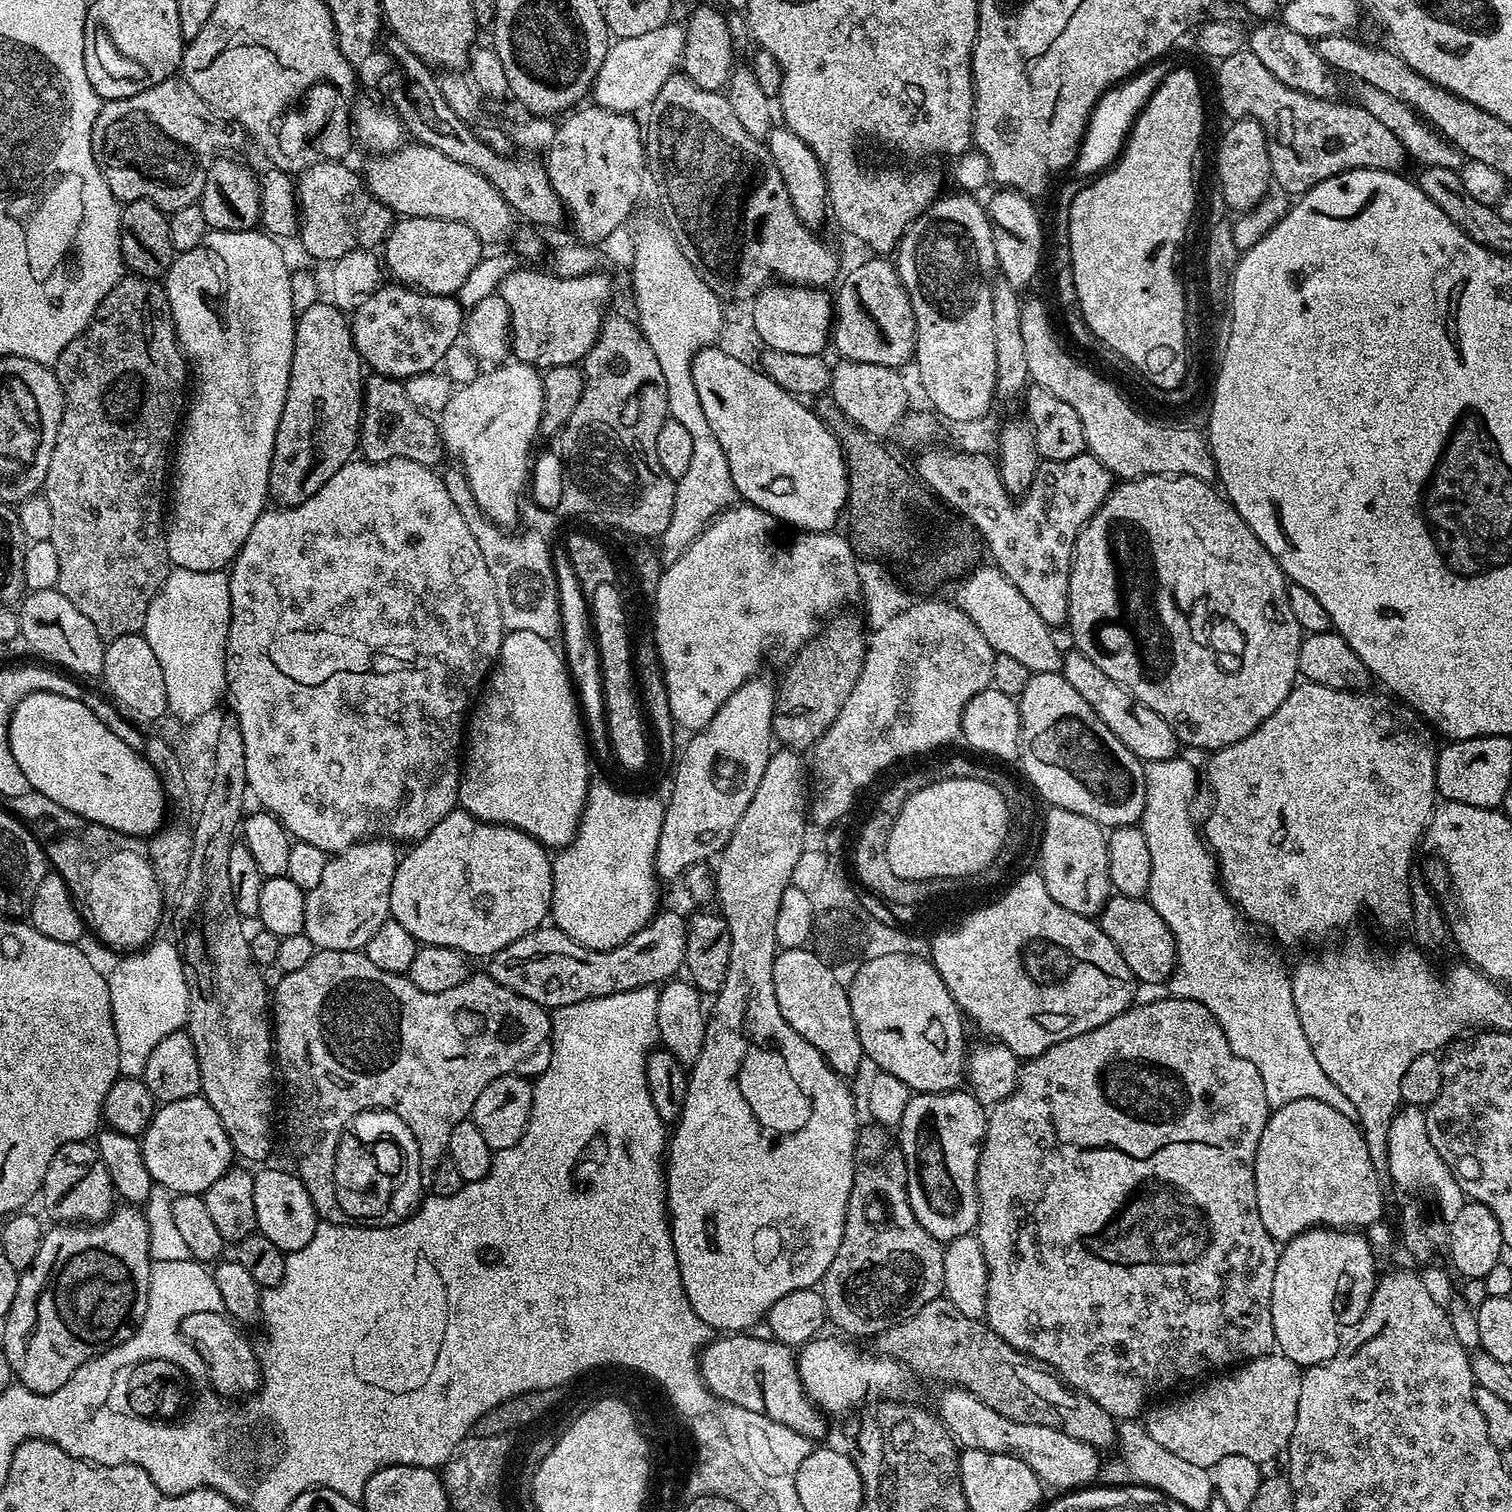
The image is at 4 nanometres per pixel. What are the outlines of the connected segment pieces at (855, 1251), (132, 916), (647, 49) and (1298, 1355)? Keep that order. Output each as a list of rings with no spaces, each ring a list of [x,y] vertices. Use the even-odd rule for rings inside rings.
[[[869,1123],[869,1128],[861,1127],[856,1134],[854,1146],[854,1182],[848,1199],[846,1222],[838,1254],[834,1262],[826,1266],[826,1274],[820,1279],[818,1291],[826,1302],[826,1312],[830,1324],[841,1328],[849,1337],[869,1336],[875,1338],[890,1326],[912,1316],[922,1306],[932,1300],[941,1299],[944,1290],[944,1250],[945,1245],[914,1218],[914,1210],[908,1201],[908,1167],[900,1149],[899,1139],[881,1124]],[[871,1196],[884,1196],[888,1203],[888,1220],[881,1224],[868,1224],[864,1217],[864,1207]]]
[[[88,824],[71,834],[60,834],[46,844],[46,855],[51,871],[54,871],[66,882],[73,900],[76,902],[76,908],[80,911],[80,919],[84,921],[84,927],[89,933],[93,932],[104,944],[109,944],[112,948],[132,948],[131,950],[140,950],[153,939],[152,936],[160,928],[160,919],[164,916],[164,899],[166,893],[162,889],[159,879],[156,877],[155,870],[152,869],[152,863],[148,860],[147,845],[139,838],[134,836],[122,835],[121,832],[111,832],[109,828],[102,827],[101,824]]]
[[[676,22],[658,26],[639,38],[622,38],[609,43],[608,53],[598,70],[590,89],[595,107],[611,112],[639,113],[651,105],[652,99],[662,90],[662,82],[681,67],[684,59],[684,29]]]
[[[1308,1228],[1279,1249],[1272,1295],[1275,1347],[1279,1355],[1290,1358],[1290,1362],[1299,1364],[1301,1369],[1321,1364],[1338,1355],[1342,1350],[1340,1331],[1359,1324],[1368,1309],[1368,1303],[1376,1289],[1378,1271],[1376,1272],[1376,1256],[1372,1253],[1372,1244],[1364,1236],[1367,1235],[1360,1230]]]

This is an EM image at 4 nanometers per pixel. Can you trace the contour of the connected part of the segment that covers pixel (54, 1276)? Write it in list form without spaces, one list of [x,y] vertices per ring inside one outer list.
[[[120,1206],[105,1220],[87,1226],[49,1227],[44,1234],[38,1255],[28,1268],[20,1272],[18,1294],[14,1306],[3,1317],[4,1344],[2,1351],[10,1362],[13,1377],[32,1392],[58,1390],[93,1356],[126,1342],[136,1332],[146,1314],[150,1294],[150,1270],[154,1263],[152,1236],[148,1233],[148,1220],[136,1206]]]

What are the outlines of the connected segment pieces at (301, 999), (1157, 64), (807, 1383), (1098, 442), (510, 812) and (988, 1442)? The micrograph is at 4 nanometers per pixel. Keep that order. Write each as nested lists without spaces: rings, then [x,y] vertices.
[[[317,950],[314,958],[306,962],[306,966],[293,972],[285,972],[282,982],[278,982],[278,988],[270,996],[270,1020],[274,1025],[274,1060],[278,1065],[279,1075],[282,1077],[283,1095],[284,1092],[288,1095],[288,1140],[292,1143],[293,1154],[296,1155],[294,1171],[306,1186],[316,1207],[317,1217],[324,1222],[331,1221],[335,1217],[332,1215],[337,1215],[338,1212],[333,1184],[335,1150],[341,1136],[345,1134],[358,1113],[384,1109],[402,1118],[417,1140],[423,1167],[431,1170],[436,1167],[439,1160],[445,1159],[454,1126],[458,1126],[458,1122],[471,1117],[474,1102],[478,1102],[478,1094],[486,1090],[490,1081],[494,1078],[513,1075],[523,1064],[523,1075],[528,1078],[535,1077],[546,1070],[552,1057],[552,1018],[549,1009],[542,1007],[538,1002],[530,1002],[530,998],[522,998],[522,994],[514,994],[514,990],[506,990],[506,986],[498,986],[498,982],[494,982],[494,978],[486,974],[469,975],[467,980],[454,986],[454,990],[441,992],[418,990],[418,986],[414,986],[414,982],[410,982],[407,975],[378,970],[378,966],[374,966],[374,962],[370,962],[370,958],[364,955],[363,951]]]
[[[1162,58],[1155,61],[1140,72],[1135,73],[1125,81],[1121,81],[1112,89],[1105,92],[1099,102],[1092,109],[1088,122],[1085,125],[1084,137],[1077,149],[1074,170],[1077,175],[1092,176],[1107,169],[1118,157],[1131,132],[1132,125],[1145,102],[1152,96],[1153,90],[1164,80],[1171,71],[1172,64]]]
[[[826,1336],[808,1341],[798,1352],[800,1381],[804,1384],[806,1394],[821,1412],[829,1417],[840,1416],[843,1412],[851,1413],[851,1408],[862,1403],[864,1399],[894,1402],[901,1397],[899,1395],[910,1379],[905,1365],[889,1356],[870,1356],[862,1349],[847,1344],[852,1343],[847,1339],[835,1340],[832,1336]]]
[[[1025,299],[1020,306],[1023,348],[1026,349],[1026,361],[1029,366],[1029,381],[1042,390],[1050,390],[1054,398],[1062,398],[1078,414],[1078,422],[1082,422],[1084,447],[1102,466],[1112,471],[1113,477],[1121,481],[1137,480],[1143,476],[1193,476],[1209,482],[1216,480],[1216,463],[1212,452],[1208,449],[1205,433],[1196,428],[1187,428],[1184,424],[1167,424],[1164,420],[1151,420],[1143,416],[1136,408],[1128,405],[1128,400],[1108,380],[1096,376],[1092,368],[1079,364],[1058,341],[1052,329],[1052,320],[1040,300]]]
[[[527,630],[509,631],[505,635],[500,659],[487,677],[486,687],[479,693],[466,720],[466,751],[462,756],[458,801],[459,807],[475,820],[509,824],[530,834],[549,850],[567,848],[576,837],[576,827],[584,812],[590,783],[590,748],[586,743],[586,728],[578,707],[578,696],[565,657],[558,648],[556,653],[554,645],[551,639]]]
[[[948,1386],[940,1396],[938,1415],[948,1428],[948,1433],[961,1449],[977,1448],[990,1454],[1008,1454],[1026,1462],[1030,1470],[1045,1485],[1056,1490],[1075,1490],[1093,1483],[1092,1480],[1100,1472],[1101,1453],[1086,1442],[1078,1442],[1078,1438],[1070,1438],[1070,1434],[1062,1434],[1062,1430],[1054,1430],[1050,1426],[1038,1426],[1030,1422],[1014,1422],[1006,1418],[1006,1414],[998,1414],[998,1410],[990,1410],[986,1402],[974,1398],[964,1388]]]

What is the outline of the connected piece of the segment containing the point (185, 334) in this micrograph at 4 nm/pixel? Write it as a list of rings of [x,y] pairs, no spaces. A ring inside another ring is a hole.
[[[209,230],[202,238],[202,242],[198,242],[198,246],[194,246],[194,250],[186,250],[179,253],[173,259],[170,270],[166,277],[166,287],[168,289],[168,301],[170,302],[170,310],[172,311],[172,321],[176,327],[176,341],[180,344],[185,357],[190,365],[190,376],[194,383],[190,388],[190,399],[186,404],[186,411],[182,416],[182,427],[178,432],[178,443],[174,448],[174,475],[170,480],[170,516],[176,519],[176,524],[169,523],[166,531],[168,533],[168,559],[175,567],[185,568],[186,570],[202,570],[203,572],[219,572],[227,569],[232,561],[240,552],[240,547],[246,542],[246,538],[250,538],[250,530],[254,530],[254,522],[258,522],[258,518],[266,511],[266,502],[269,503],[268,483],[270,482],[270,462],[274,454],[274,438],[278,434],[278,418],[282,418],[282,406],[286,402],[286,390],[290,382],[290,362],[294,354],[294,334],[296,333],[296,312],[291,300],[291,278],[293,273],[288,268],[288,264],[284,261],[284,252],[279,248],[277,241],[269,236],[263,230],[253,230],[250,232],[218,232]]]

